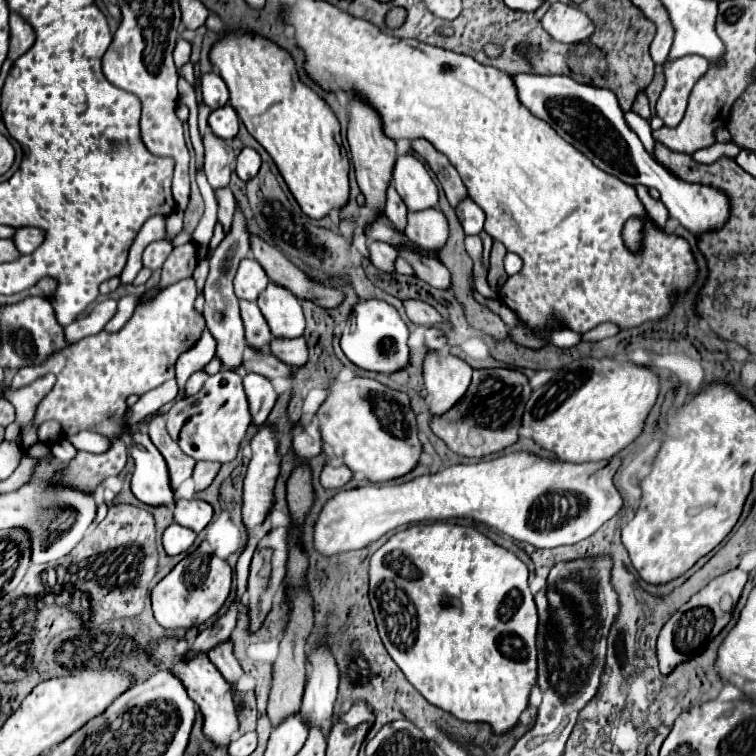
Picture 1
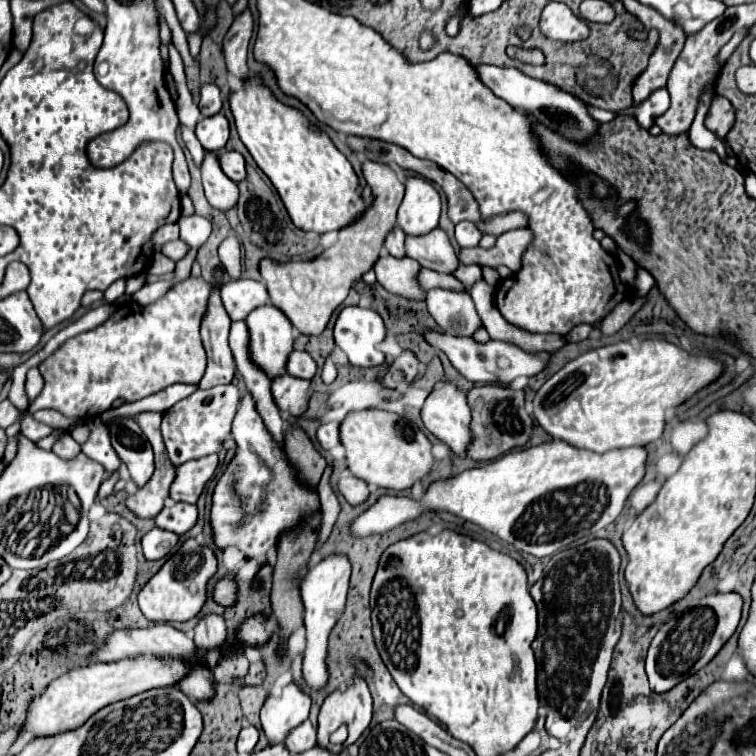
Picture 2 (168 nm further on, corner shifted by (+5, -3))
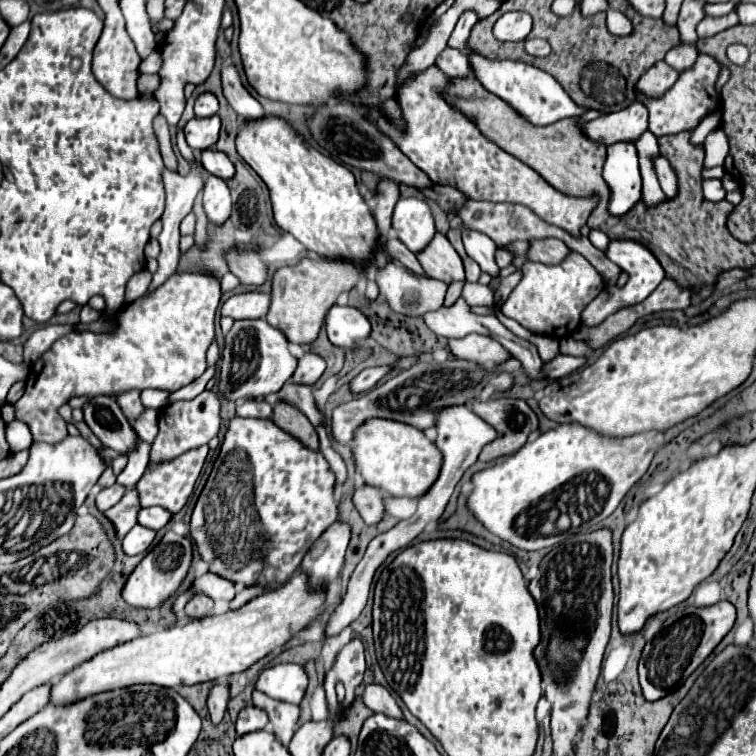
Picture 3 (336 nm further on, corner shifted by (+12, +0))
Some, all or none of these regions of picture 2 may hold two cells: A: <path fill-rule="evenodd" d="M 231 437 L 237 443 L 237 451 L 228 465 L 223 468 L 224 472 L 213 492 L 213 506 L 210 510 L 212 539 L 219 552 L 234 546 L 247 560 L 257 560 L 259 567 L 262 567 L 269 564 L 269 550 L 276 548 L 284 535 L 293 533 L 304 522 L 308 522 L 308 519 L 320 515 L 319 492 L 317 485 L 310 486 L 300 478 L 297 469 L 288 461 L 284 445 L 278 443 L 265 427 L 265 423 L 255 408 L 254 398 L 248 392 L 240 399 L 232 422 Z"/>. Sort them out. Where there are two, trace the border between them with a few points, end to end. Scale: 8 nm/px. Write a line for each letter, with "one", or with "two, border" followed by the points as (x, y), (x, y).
A: one

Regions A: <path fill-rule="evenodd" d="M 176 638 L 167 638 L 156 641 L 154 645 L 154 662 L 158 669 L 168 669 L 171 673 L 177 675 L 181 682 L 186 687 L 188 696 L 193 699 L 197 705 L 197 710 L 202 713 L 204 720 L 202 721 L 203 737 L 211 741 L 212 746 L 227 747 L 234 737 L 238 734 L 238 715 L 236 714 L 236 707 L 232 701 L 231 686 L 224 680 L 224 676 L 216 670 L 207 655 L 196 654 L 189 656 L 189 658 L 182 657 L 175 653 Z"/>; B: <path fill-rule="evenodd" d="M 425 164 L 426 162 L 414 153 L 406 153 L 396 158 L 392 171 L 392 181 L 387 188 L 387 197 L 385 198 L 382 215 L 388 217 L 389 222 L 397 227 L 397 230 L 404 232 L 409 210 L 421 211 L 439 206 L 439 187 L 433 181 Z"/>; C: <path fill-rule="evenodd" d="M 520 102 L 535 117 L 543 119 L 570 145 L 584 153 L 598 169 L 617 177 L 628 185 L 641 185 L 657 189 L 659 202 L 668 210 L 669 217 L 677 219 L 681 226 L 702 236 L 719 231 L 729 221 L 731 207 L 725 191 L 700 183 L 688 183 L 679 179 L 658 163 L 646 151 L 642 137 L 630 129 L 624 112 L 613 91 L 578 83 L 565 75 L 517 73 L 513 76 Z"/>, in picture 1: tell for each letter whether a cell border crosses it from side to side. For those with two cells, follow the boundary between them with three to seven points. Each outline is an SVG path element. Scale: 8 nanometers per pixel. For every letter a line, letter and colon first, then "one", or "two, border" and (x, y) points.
A: one
B: two, border (392, 183), (399, 197), (409, 209)
C: one

